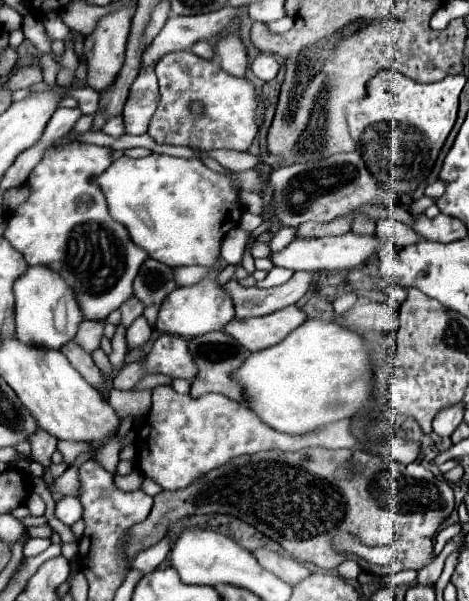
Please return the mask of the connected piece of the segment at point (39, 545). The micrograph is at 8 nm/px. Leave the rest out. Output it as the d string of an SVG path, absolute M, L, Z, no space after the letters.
M30 539L28 541L28 545L26 545L26 549L24 549L24 555L26 557L32 557L32 555L38 555L38 553L42 553L46 547L50 547L50 539Z

